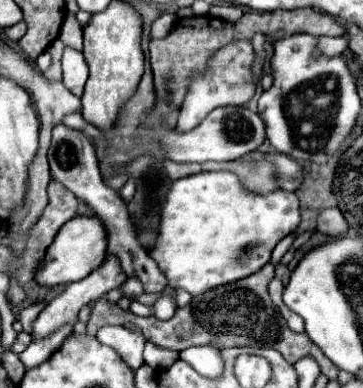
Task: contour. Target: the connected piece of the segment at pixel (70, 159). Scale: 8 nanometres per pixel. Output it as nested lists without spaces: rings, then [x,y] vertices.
[[[64,123],[56,125],[52,131],[52,145],[48,149],[48,161],[50,161],[50,175],[54,181],[62,183],[66,189],[70,189],[80,201],[84,201],[92,215],[96,215],[106,233],[108,233],[108,253],[116,255],[120,259],[120,265],[124,269],[124,273],[128,277],[138,277],[144,283],[144,291],[146,293],[160,293],[166,287],[166,279],[160,273],[156,261],[148,255],[148,251],[138,243],[134,225],[130,221],[130,213],[128,213],[128,203],[122,201],[120,193],[110,189],[108,185],[104,185],[100,169],[98,169],[98,161],[94,151],[90,151],[86,155],[86,151],[82,151],[82,133],[76,129],[66,127]]]

